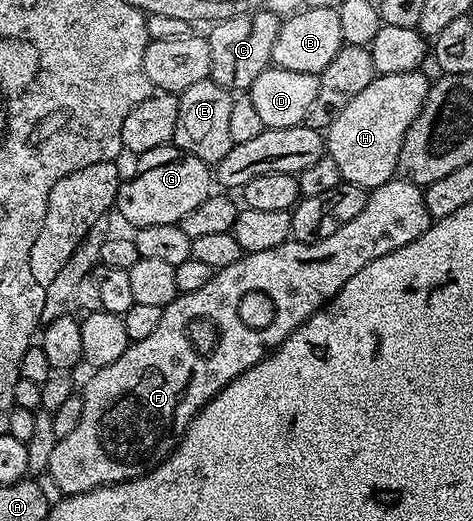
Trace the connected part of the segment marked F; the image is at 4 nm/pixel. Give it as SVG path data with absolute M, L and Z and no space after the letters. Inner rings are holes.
M393 177L390 181L368 191L366 209L362 209L362 213L358 213L358 217L354 217L354 221L342 225L342 229L338 229L338 233L333 233L332 236L313 243L289 241L274 249L262 249L262 253L245 253L238 261L234 261L234 265L226 265L226 269L213 273L210 281L206 281L206 285L202 285L202 289L194 289L194 293L177 295L174 301L170 301L170 305L163 307L162 322L159 323L158 329L151 337L145 337L137 343L129 343L126 353L122 353L122 357L118 357L118 361L114 361L114 365L106 365L91 372L92 376L89 377L88 384L82 388L84 397L82 421L78 421L78 429L72 430L66 437L56 440L46 474L55 481L58 489L62 489L62 493L66 496L86 493L99 487L109 487L111 483L125 483L131 479L142 477L147 471L153 471L170 452L176 450L176 446L180 444L180 439L186 433L192 418L224 386L230 381L234 381L234 377L238 377L243 371L250 369L256 363L261 363L267 355L272 354L295 327L302 326L315 311L325 307L338 293L338 289L342 289L342 285L346 285L346 281L350 281L350 277L354 277L354 273L358 273L364 266L370 265L370 261L378 261L378 257L386 257L386 253L394 253L394 249L402 249L402 245L410 245L410 241L422 237L422 233L426 233L426 229L433 221L432 214L426 209L422 188L417 183L411 183L409 179Z

